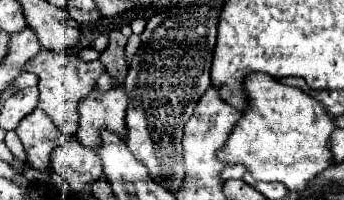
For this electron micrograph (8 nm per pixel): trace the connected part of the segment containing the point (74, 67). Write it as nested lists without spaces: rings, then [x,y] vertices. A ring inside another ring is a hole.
[[[41,49],[37,57],[33,57],[29,63],[23,65],[23,71],[33,71],[39,77],[37,107],[51,117],[51,121],[59,127],[63,135],[73,137],[79,125],[77,105],[91,93],[101,73],[105,73],[105,65],[101,61],[83,61],[75,53],[57,53],[57,51]]]

